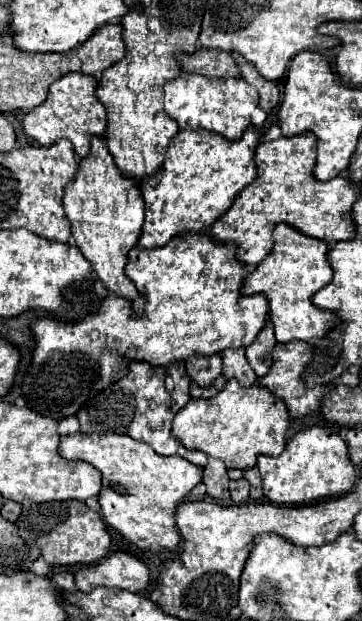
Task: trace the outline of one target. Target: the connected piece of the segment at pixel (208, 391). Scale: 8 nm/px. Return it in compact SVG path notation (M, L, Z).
M219 376L217 382L213 382L213 386L197 386L195 382L190 382L190 396L191 398L213 398L223 386L225 386L225 376Z

